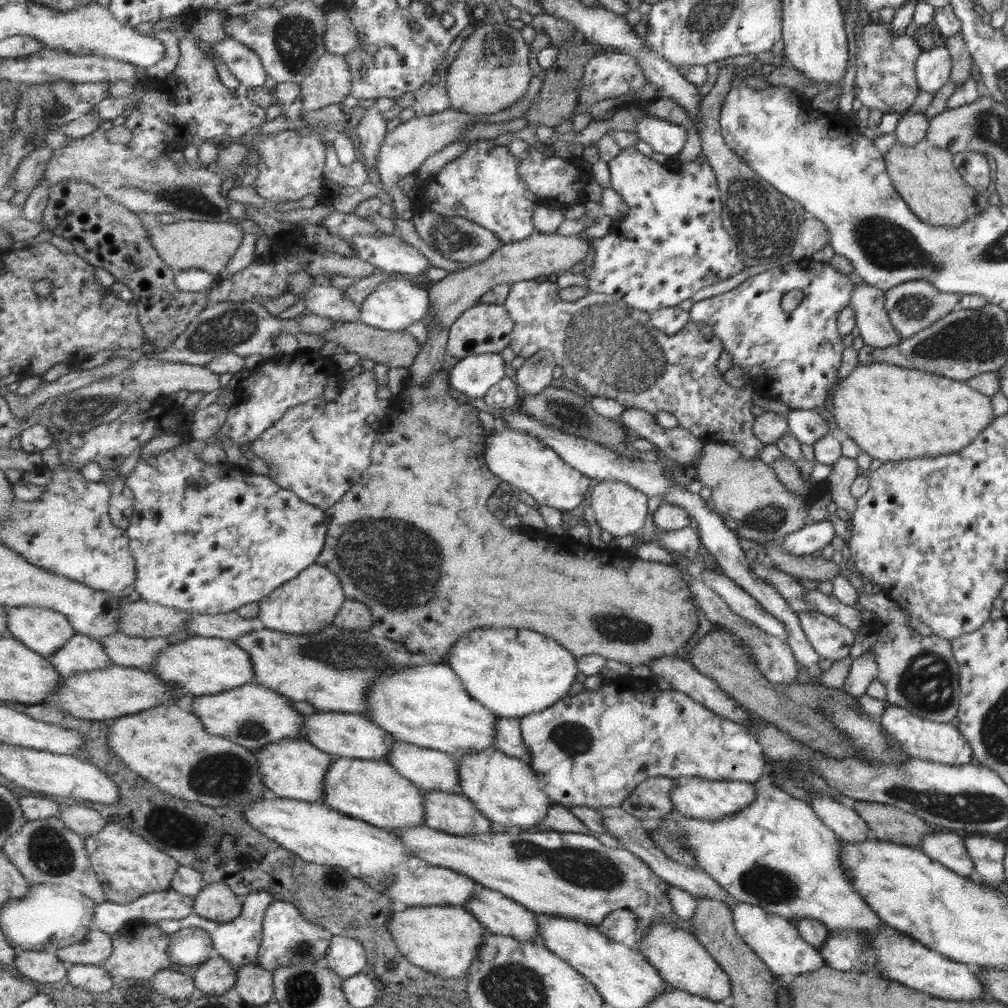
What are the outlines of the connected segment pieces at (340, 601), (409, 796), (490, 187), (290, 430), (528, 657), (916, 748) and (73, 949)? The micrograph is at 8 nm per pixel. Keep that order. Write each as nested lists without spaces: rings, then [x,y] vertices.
[[[313,564],[295,579],[260,600],[258,618],[264,624],[264,629],[293,635],[309,635],[327,629],[336,620],[347,599],[340,577],[335,576],[324,565]]]
[[[334,758],[325,777],[324,803],[333,810],[373,826],[400,829],[425,825],[426,791],[407,780],[393,765],[380,760]]]
[[[478,139],[467,147],[455,160],[443,166],[439,172],[433,173],[425,179],[425,185],[421,186],[421,196],[417,197],[417,208],[421,206],[442,215],[465,217],[493,232],[502,240],[504,244],[517,243],[525,240],[528,236],[537,232],[533,215],[537,204],[540,204],[536,194],[528,188],[521,180],[518,166],[521,164],[519,158],[515,158],[508,150],[508,146],[497,146],[491,139]]]
[[[363,370],[356,377],[341,382],[340,393],[334,401],[313,399],[289,409],[277,424],[268,428],[253,442],[251,449],[257,458],[263,459],[269,465],[269,476],[272,476],[282,488],[297,493],[301,500],[323,511],[332,508],[353,486],[362,483],[364,472],[371,466],[377,434],[365,420],[371,414],[377,418],[385,416],[391,404],[387,399],[377,398],[377,386],[375,373]]]
[[[483,628],[471,632],[469,636],[463,636],[463,640],[458,640],[448,655],[448,665],[461,677],[467,692],[501,717],[522,718],[552,707],[569,694],[579,674],[577,656],[565,645],[525,628]]]
[[[888,705],[881,712],[879,720],[884,732],[899,743],[909,758],[948,765],[973,763],[968,742],[950,723],[923,720],[920,716],[915,716],[904,708],[893,705]]]
[[[99,928],[93,930],[77,944],[61,948],[57,956],[66,964],[97,964],[104,963],[114,951],[112,935]]]

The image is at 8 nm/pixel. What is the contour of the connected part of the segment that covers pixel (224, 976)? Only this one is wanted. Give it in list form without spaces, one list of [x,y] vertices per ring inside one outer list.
[[[217,954],[204,962],[193,975],[195,987],[201,992],[223,996],[236,987],[237,966]]]

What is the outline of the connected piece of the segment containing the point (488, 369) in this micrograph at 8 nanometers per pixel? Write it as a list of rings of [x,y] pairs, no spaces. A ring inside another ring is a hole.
[[[498,353],[474,354],[460,359],[460,362],[449,371],[451,386],[471,398],[484,398],[491,387],[495,387],[506,377],[507,362]]]

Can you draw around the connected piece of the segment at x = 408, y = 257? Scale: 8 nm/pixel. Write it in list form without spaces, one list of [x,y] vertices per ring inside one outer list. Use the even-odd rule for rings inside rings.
[[[397,233],[358,234],[353,235],[350,240],[358,252],[358,257],[374,264],[379,271],[417,276],[424,274],[425,270],[432,266],[427,256],[404,242]]]

